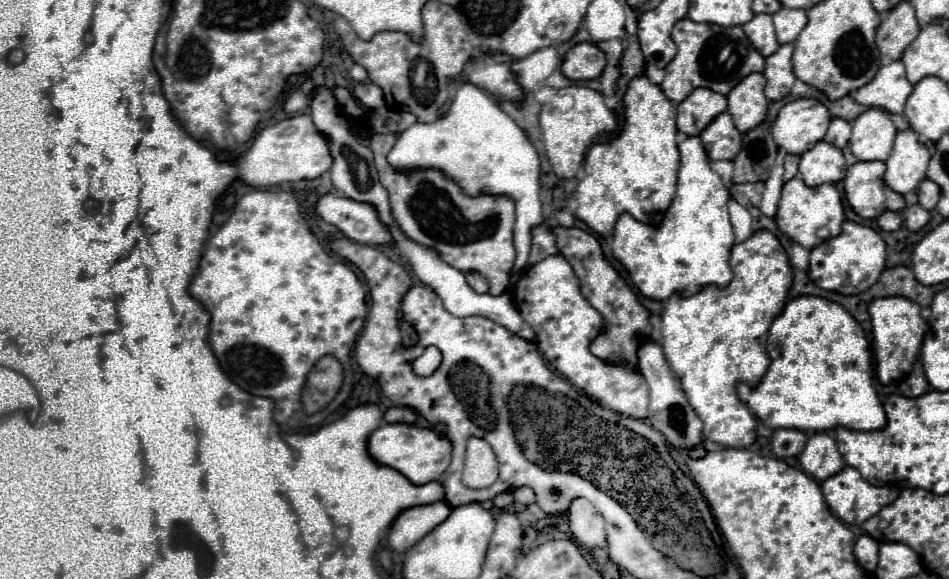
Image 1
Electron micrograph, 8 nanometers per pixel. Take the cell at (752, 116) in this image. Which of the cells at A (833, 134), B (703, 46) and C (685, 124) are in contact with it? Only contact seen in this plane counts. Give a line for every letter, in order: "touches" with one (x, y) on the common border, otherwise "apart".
A: apart
B: touches (741, 79)
C: touches (726, 103)

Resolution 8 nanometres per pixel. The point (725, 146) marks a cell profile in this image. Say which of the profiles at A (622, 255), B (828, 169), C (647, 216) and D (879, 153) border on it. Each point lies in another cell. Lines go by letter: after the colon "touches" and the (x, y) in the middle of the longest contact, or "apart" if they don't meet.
A: touches (703, 148)
B: apart
C: apart
D: apart

